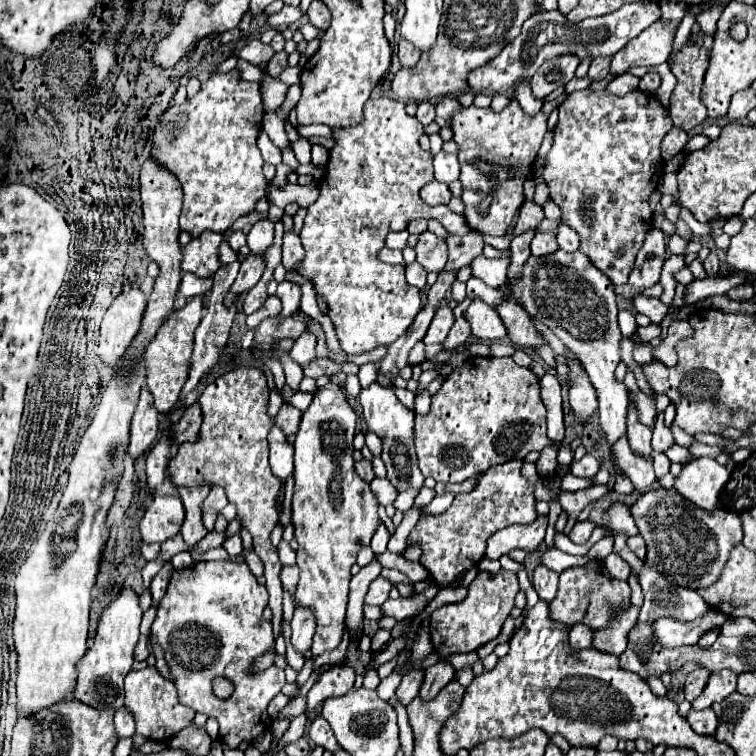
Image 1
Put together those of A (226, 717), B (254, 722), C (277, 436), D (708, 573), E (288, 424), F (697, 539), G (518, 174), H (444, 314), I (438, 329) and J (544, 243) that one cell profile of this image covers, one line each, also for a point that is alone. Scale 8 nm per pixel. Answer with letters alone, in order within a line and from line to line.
A B
C
D F
E
G
H I
J

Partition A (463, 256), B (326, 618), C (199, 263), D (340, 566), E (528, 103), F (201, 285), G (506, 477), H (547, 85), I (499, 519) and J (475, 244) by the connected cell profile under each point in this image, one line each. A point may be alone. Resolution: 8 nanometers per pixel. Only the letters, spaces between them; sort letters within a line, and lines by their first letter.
A J
B D
C
E
F
G I
H

